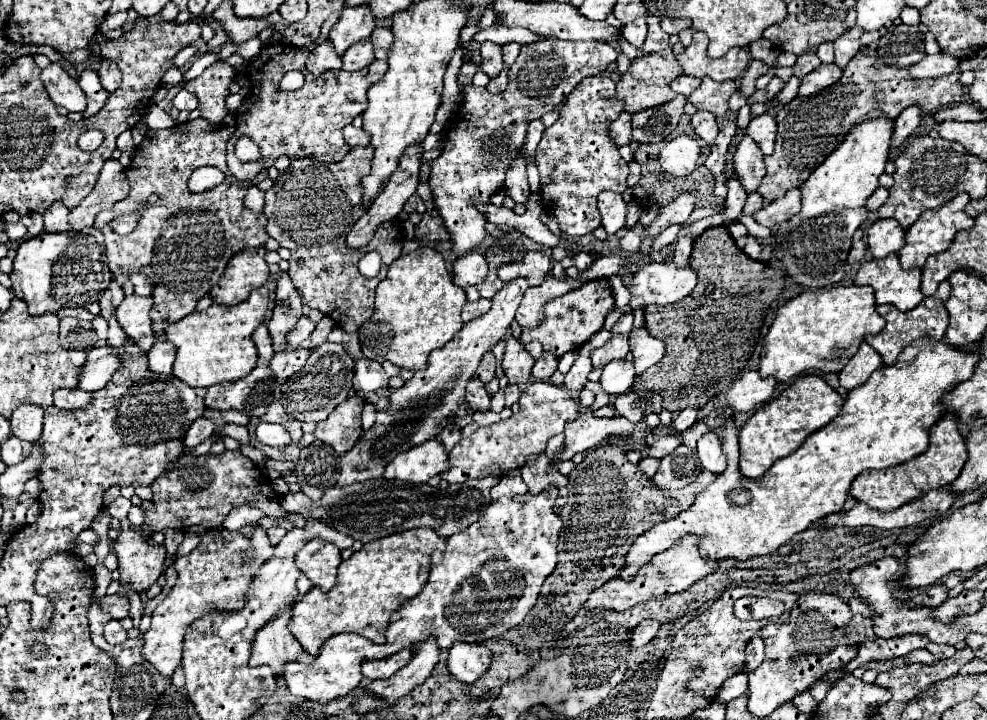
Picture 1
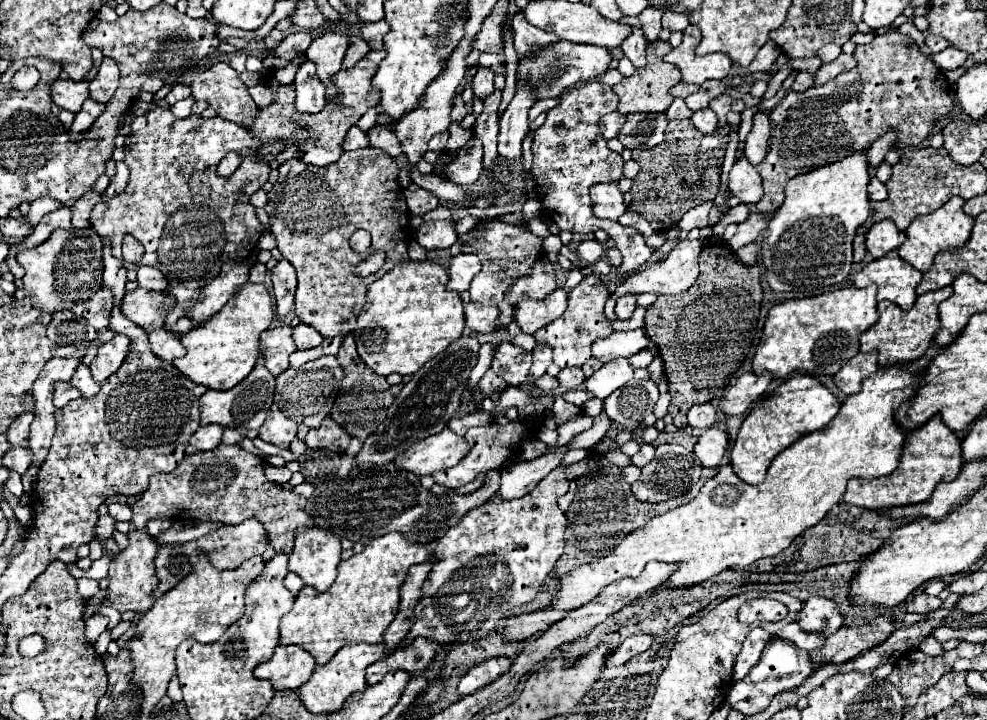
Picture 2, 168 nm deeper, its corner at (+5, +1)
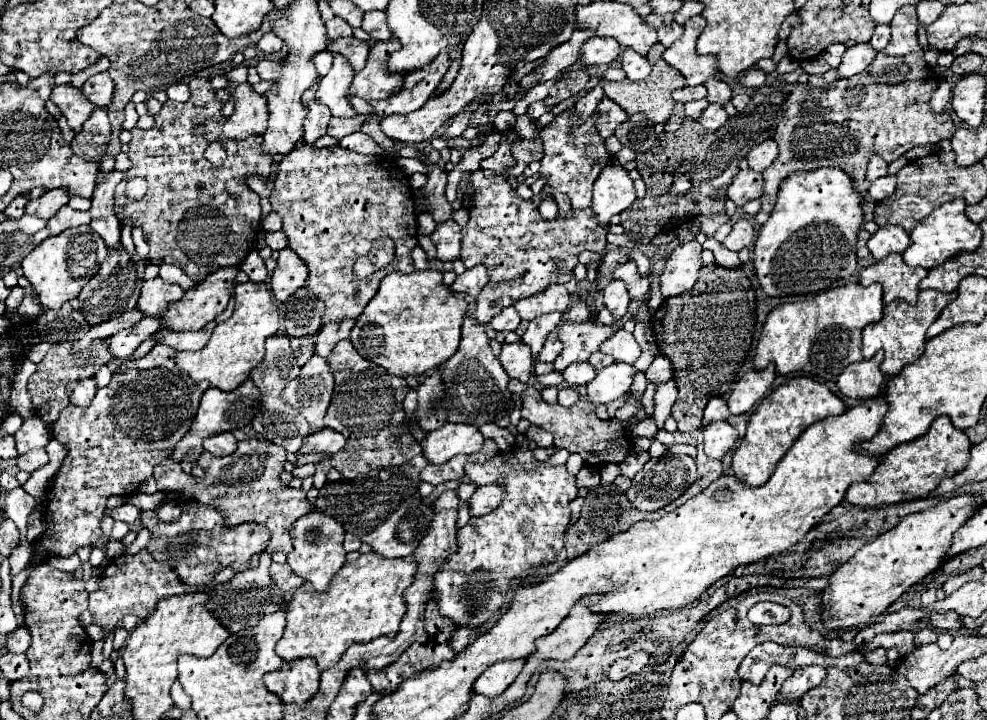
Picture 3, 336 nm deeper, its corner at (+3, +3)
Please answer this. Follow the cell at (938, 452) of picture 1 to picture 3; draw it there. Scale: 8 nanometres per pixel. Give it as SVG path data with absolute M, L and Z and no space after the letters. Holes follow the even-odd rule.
M941 415L931 423L929 431L923 437L901 443L885 453L879 469L875 469L867 481L855 483L847 489L847 501L859 507L881 507L909 499L923 499L939 485L941 479L953 477L965 469L969 461L969 449L971 441L967 435L955 429L947 415Z

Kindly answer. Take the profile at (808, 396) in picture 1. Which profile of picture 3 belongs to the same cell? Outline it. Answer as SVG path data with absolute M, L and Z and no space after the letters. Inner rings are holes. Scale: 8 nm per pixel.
M793 377L785 381L771 395L767 395L751 413L751 419L747 423L747 433L741 445L733 453L731 467L735 477L745 481L747 485L755 485L755 487L763 485L771 477L777 461L787 453L787 449L809 425L831 415L841 415L843 411L845 411L845 403L835 393L831 393L827 385L811 377Z

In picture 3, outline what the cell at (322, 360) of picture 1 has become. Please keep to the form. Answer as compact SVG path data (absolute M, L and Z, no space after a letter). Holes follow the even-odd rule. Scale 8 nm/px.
M313 355L303 367L297 379L289 381L281 393L281 399L295 407L311 427L323 429L323 417L333 393L333 373L329 361Z

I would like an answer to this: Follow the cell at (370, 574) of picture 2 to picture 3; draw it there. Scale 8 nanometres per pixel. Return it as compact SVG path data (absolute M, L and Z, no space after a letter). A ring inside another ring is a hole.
M371 551L353 563L345 563L325 593L317 593L313 585L303 583L289 601L287 627L277 643L277 655L283 661L313 657L323 671L335 665L353 643L367 643L381 635L395 637L407 609L403 591L411 585L415 571L413 559L387 559Z

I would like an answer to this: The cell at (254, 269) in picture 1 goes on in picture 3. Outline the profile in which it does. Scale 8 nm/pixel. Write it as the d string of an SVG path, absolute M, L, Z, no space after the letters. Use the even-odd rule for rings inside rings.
M237 267L217 269L203 283L199 283L197 287L191 287L189 291L185 291L183 299L171 303L167 313L163 315L163 323L173 331L199 331L201 327L205 327L209 321L213 321L219 313L225 311L225 307L227 307L227 303L233 295L233 285L235 285L237 273L239 273Z

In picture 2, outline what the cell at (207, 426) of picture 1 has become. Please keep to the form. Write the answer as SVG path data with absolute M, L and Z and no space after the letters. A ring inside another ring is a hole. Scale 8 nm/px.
M205 425L205 427L199 427L193 435L191 435L191 445L197 447L199 451L213 451L219 447L221 443L221 437L223 437L223 427L217 427L217 425Z

